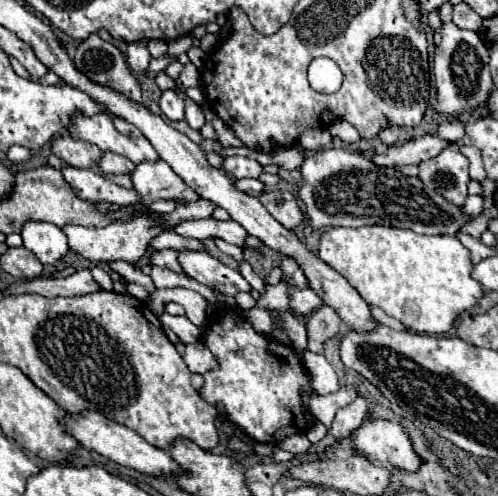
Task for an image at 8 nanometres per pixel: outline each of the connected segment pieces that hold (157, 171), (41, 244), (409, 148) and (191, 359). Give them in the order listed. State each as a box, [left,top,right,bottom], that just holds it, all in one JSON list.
[[130,161,200,203],[20,221,70,265],[370,135,450,167],[184,343,216,373]]

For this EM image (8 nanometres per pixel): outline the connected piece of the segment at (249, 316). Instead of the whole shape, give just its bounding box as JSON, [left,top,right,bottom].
[246,307,272,335]

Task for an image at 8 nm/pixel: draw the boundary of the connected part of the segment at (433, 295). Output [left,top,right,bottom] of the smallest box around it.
[320,225,482,335]

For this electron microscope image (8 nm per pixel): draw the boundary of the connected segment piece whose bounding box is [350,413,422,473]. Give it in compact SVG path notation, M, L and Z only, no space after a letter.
M370 413L364 415L364 421L358 429L354 429L350 433L350 441L356 453L364 455L370 461L380 461L380 463L388 463L392 469L400 469L400 471L418 471L422 467L422 457L414 451L412 439L406 435L404 427L396 421L388 421L388 419L376 419Z

